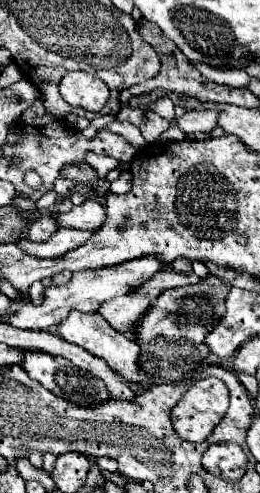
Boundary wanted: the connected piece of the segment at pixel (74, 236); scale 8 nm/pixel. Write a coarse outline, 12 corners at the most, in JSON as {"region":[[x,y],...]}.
{"region":[[58,228],[48,242],[16,244],[32,258],[58,258],[82,246],[92,232]]}

